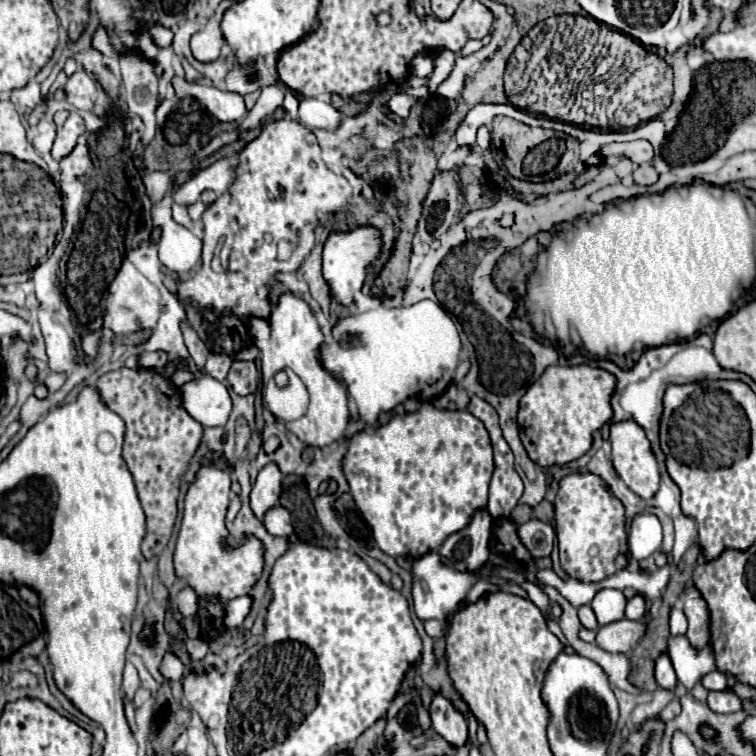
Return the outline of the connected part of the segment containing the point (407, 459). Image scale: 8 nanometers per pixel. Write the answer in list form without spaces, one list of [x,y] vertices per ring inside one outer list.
[[[424,402],[418,412],[394,416],[372,434],[364,430],[356,432],[344,456],[350,494],[370,524],[378,548],[390,556],[404,556],[408,560],[438,550],[448,534],[464,528],[470,516],[486,506],[490,472],[494,472],[494,460],[484,424],[466,410],[440,410],[430,402]]]

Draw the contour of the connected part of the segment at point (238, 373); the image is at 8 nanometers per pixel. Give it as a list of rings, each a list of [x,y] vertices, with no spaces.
[[[234,360],[226,380],[230,382],[230,386],[234,388],[236,394],[246,396],[256,392],[258,388],[258,368],[254,362],[242,362],[242,360]]]

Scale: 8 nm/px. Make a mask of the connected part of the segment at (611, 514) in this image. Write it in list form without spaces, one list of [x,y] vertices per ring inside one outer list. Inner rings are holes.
[[[574,472],[560,480],[554,500],[558,554],[564,572],[580,582],[600,582],[626,568],[630,560],[624,504],[614,498],[608,484],[592,472]]]

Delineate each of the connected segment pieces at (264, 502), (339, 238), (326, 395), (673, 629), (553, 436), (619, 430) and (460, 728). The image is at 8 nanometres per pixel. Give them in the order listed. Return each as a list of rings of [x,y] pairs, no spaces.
[[[266,464],[260,470],[250,494],[250,502],[258,518],[264,518],[266,510],[278,504],[278,498],[282,492],[282,478],[280,468],[276,464]]]
[[[360,226],[344,234],[330,234],[330,238],[324,244],[322,270],[324,270],[324,278],[330,284],[330,290],[336,302],[350,304],[354,300],[354,290],[362,288],[364,278],[366,278],[366,266],[378,256],[380,246],[382,246],[380,232],[374,232],[374,228],[370,226]]]
[[[284,294],[280,296],[278,306],[272,310],[270,320],[260,320],[260,318],[250,320],[250,336],[254,338],[254,344],[260,348],[264,384],[268,384],[272,378],[276,378],[276,374],[284,372],[286,368],[292,368],[300,376],[300,380],[304,382],[310,394],[312,406],[308,406],[308,412],[300,420],[288,422],[286,424],[288,430],[294,436],[298,436],[298,440],[314,448],[324,448],[336,442],[346,432],[348,426],[348,416],[350,416],[348,394],[346,388],[330,372],[326,372],[316,358],[318,356],[316,350],[320,348],[324,336],[310,306],[294,294]]]
[[[672,606],[672,610],[670,610],[670,634],[672,636],[686,634],[686,628],[688,628],[688,622],[686,622],[684,610],[678,606]]]
[[[588,364],[580,366],[550,366],[528,388],[520,400],[518,424],[520,438],[530,458],[546,468],[554,464],[568,464],[592,446],[592,434],[612,418],[610,398],[616,388],[616,376],[602,368]]]
[[[634,420],[612,424],[610,442],[612,442],[612,462],[614,462],[618,476],[624,480],[624,484],[632,492],[636,492],[644,500],[650,500],[660,486],[660,470],[658,470],[656,456],[652,452],[652,442],[646,438],[644,428],[638,426]]]
[[[434,696],[430,706],[432,728],[440,734],[452,748],[460,748],[468,740],[468,726],[462,714],[442,696]]]

